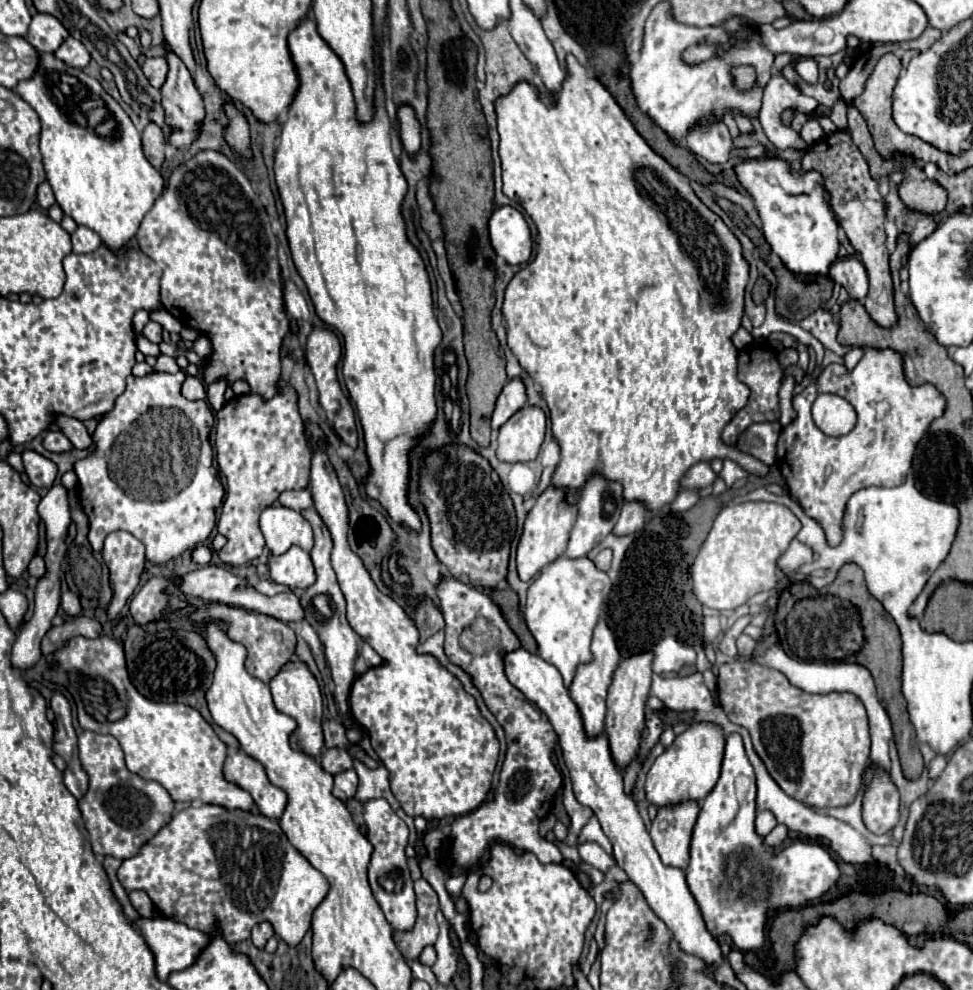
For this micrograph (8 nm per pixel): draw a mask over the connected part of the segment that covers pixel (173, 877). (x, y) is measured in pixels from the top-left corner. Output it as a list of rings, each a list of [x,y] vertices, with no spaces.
[[[211,804],[189,806],[177,812],[173,820],[157,836],[153,836],[137,856],[123,860],[117,876],[127,892],[145,890],[161,916],[183,922],[189,928],[211,932],[215,918],[219,918],[223,936],[229,944],[249,939],[255,924],[269,922],[277,938],[285,940],[289,946],[297,946],[311,928],[313,910],[329,892],[327,878],[315,870],[309,860],[293,848],[293,844],[289,844],[277,820]]]

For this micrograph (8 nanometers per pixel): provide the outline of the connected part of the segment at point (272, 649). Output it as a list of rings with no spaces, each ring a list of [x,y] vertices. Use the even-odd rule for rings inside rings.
[[[211,604],[205,608],[197,608],[187,618],[191,622],[205,622],[205,620],[227,622],[229,638],[243,644],[249,652],[247,662],[245,662],[247,672],[263,682],[269,682],[281,670],[281,666],[285,662],[295,658],[295,632],[285,622],[281,622],[273,616],[265,616],[265,614],[257,614],[257,612],[249,612],[243,608],[233,608],[233,606],[225,606],[225,604]]]

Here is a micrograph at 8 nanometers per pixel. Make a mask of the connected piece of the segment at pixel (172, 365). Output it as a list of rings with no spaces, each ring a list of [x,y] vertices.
[[[159,356],[157,358],[157,364],[155,364],[155,370],[157,372],[171,372],[171,374],[175,374],[177,370],[179,370],[179,366],[177,366],[177,362],[175,362],[175,358],[173,356]]]

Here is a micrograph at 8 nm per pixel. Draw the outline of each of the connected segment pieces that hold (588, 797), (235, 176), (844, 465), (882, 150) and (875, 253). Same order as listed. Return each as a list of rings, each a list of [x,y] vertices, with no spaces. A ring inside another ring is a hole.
[[[525,648],[505,652],[503,664],[505,664],[505,674],[509,682],[517,686],[525,694],[527,700],[537,704],[547,714],[553,730],[559,736],[563,758],[573,780],[575,798],[581,804],[587,804],[599,818],[603,832],[609,836],[613,844],[615,862],[627,872],[629,880],[633,880],[641,888],[645,900],[649,902],[653,912],[673,932],[681,950],[699,956],[707,964],[709,970],[717,968],[721,964],[721,948],[717,940],[705,928],[697,902],[687,888],[685,872],[679,868],[661,864],[661,858],[657,856],[657,850],[653,848],[651,836],[637,812],[635,802],[623,792],[623,778],[621,778],[619,768],[613,762],[607,738],[605,736],[589,738],[585,734],[579,710],[573,704],[567,688],[563,686],[561,674],[557,672],[557,668],[553,668],[553,664],[541,660],[537,654],[527,652]]]
[[[217,150],[197,152],[171,172],[165,192],[141,220],[137,242],[151,260],[165,264],[161,278],[163,308],[181,324],[205,334],[213,344],[213,352],[203,368],[205,384],[219,378],[227,378],[229,384],[247,380],[253,394],[261,394],[265,400],[273,398],[281,376],[281,342],[289,332],[289,318],[283,312],[277,238],[247,174]]]
[[[867,348],[851,372],[843,364],[829,364],[815,384],[793,398],[793,408],[797,418],[779,436],[777,466],[803,512],[821,524],[827,544],[837,546],[849,496],[871,484],[897,486],[905,482],[917,442],[929,424],[943,414],[945,398],[931,384],[911,388],[903,376],[901,356],[895,350]],[[825,392],[833,392],[855,406],[859,420],[849,436],[831,438],[815,426],[811,406]]]
[[[885,54],[885,56],[877,62],[873,74],[869,76],[867,86],[865,86],[865,92],[863,92],[861,96],[857,96],[857,98],[853,100],[853,104],[855,104],[855,108],[863,114],[863,118],[867,120],[869,130],[871,130],[871,136],[873,136],[873,142],[875,142],[875,148],[877,148],[877,152],[883,156],[883,160],[891,158],[895,152],[903,152],[903,154],[907,154],[907,156],[913,156],[915,160],[939,162],[939,154],[941,154],[941,152],[939,152],[937,148],[933,148],[931,144],[919,140],[917,136],[909,136],[909,134],[901,132],[901,130],[897,128],[897,124],[893,122],[893,118],[891,118],[891,94],[893,94],[893,86],[895,86],[895,82],[897,82],[897,78],[899,78],[899,72],[901,72],[901,60],[899,60],[895,54]]]
[[[837,130],[835,134],[825,136],[817,144],[813,144],[809,148],[809,152],[803,156],[801,170],[803,172],[815,170],[823,176],[823,184],[825,184],[829,206],[835,214],[835,220],[845,230],[849,244],[855,248],[855,252],[859,254],[859,258],[867,270],[869,294],[863,302],[865,310],[881,328],[897,326],[897,312],[893,306],[893,282],[891,282],[891,272],[889,272],[889,254],[887,254],[887,246],[885,246],[885,228],[883,228],[885,204],[879,196],[877,182],[871,178],[869,166],[867,166],[863,154],[859,152],[859,148],[853,144],[849,132]],[[867,200],[881,204],[883,212],[871,212],[865,206]]]

